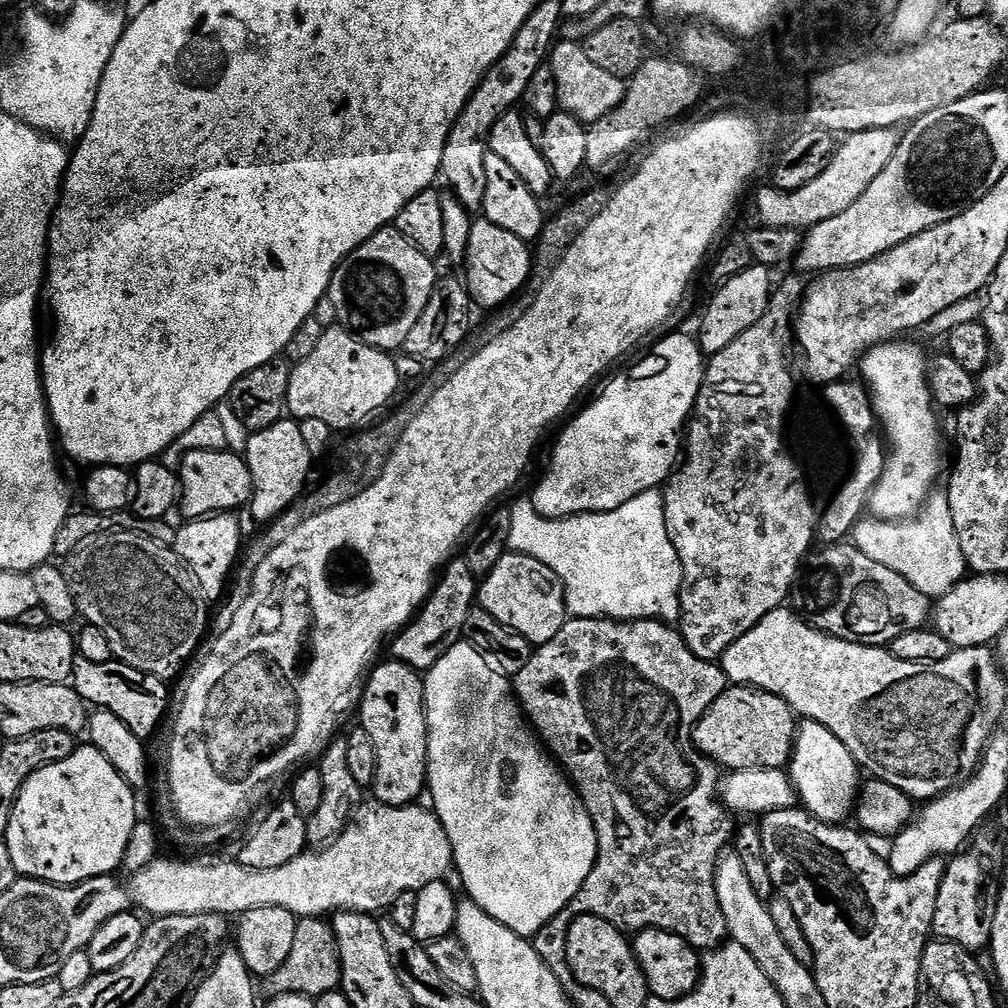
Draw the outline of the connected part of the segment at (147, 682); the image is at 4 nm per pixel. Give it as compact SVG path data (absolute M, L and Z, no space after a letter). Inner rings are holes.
M79 658L72 667L71 687L76 689L84 701L93 709L103 710L122 718L126 726L135 736L143 741L149 739L156 732L164 711L168 708L168 687L169 685L156 676L148 676L145 672L134 670L128 664L109 662L99 664Z

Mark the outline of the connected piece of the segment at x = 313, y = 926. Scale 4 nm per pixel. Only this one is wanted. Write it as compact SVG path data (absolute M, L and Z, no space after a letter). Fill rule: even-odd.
M297 919L294 930L294 947L290 950L290 958L286 958L286 962L282 962L282 966L278 966L278 970L274 970L274 974L267 977L266 984L272 996L298 994L315 998L339 989L340 955L327 919Z

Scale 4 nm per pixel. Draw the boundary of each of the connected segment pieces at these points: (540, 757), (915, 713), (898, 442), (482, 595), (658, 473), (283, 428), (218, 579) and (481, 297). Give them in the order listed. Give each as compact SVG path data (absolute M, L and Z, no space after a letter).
M457 642L434 667L429 668L423 677L424 682L424 712L428 715L428 774L426 788L432 791L432 804L436 816L442 822L446 834L450 838L452 858L455 871L460 871L460 880L464 883L467 899L473 900L490 918L502 922L514 934L525 938L535 937L542 926L546 926L562 909L582 890L586 878L596 865L598 856L598 838L594 830L592 816L584 809L580 795L572 787L567 775L554 763L553 757L542 747L541 741L530 731L526 717L514 695L513 685L509 677L497 670L487 656L472 644Z
M781 606L775 608L770 614L766 614L766 618L762 618L762 622L758 622L758 626L754 626L754 630L750 630L742 638L738 638L738 642L734 642L734 646L730 646L730 650L724 652L722 667L725 676L733 685L759 688L761 692L769 692L785 700L797 717L813 724L820 724L826 730L830 730L834 734L834 738L838 738L838 742L842 742L842 746L846 746L846 750L850 750L858 767L871 779L881 780L883 783L896 787L911 797L913 801L931 802L937 796L942 796L945 792L950 792L953 788L965 784L974 775L980 766L980 758L984 754L984 749L987 748L988 741L994 735L994 729L997 727L995 724L1000 720L1000 675L1002 672L991 647L957 648L937 664L902 662L898 658L894 658L887 647L867 648L861 644L851 644L833 636L825 636L824 633L816 631L805 621L804 625L794 613L787 612L786 609L787 607Z
M889 342L872 348L864 353L858 365L871 397L871 407L890 449L884 473L870 500L870 512L872 510L875 519L889 522L909 519L933 491L932 483L940 476L938 412L932 402L932 393L928 391L926 356L924 360L918 349L900 343L904 342Z
M505 554L498 566L479 581L478 604L503 628L526 638L533 646L550 642L550 638L562 630L565 620L570 616L564 599L564 585L554 570L538 562L538 558L519 554Z
M676 332L673 336L665 338L661 344L656 344L652 348L652 356L645 358L641 364L636 364L625 376L616 376L604 388L604 393L585 410L581 416L576 416L572 420L572 425L560 436L560 441L556 444L556 449L552 452L552 465L548 468L548 473L540 480L540 485L536 488L536 493L530 496L536 513L545 516L547 520L564 520L567 516L585 516L588 512L613 512L618 506L630 502L643 492L650 492L659 489L671 477L678 461L682 456L682 433L696 407L696 400L700 397L700 390L704 387L704 373L706 371L706 357L700 350L700 345L695 339L692 340L682 333Z
M291 418L280 420L261 432L251 433L248 437L246 459L252 475L250 509L252 508L253 518L264 520L263 522L275 520L300 499L305 491L304 483L314 467L310 450L306 450L306 441L302 439L299 423Z
M232 514L206 516L202 520L181 523L181 528L176 532L174 551L196 575L200 589L204 592L204 598L209 602L215 602L216 599L219 601L225 595L230 584L230 577L242 555L240 524L235 520L236 518Z
M476 218L472 221L470 242L468 243L468 295L477 305L487 310L496 310L507 305L509 301L524 288L524 283L532 276L533 253L522 238L494 226L489 220Z

